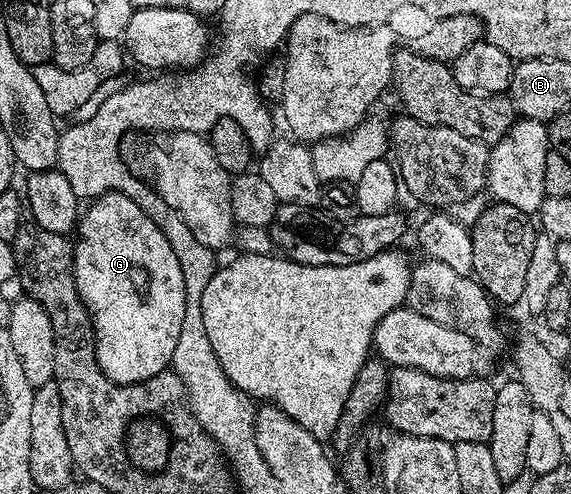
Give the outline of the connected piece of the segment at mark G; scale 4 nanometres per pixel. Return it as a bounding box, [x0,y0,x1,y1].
[73,191,186,383]

